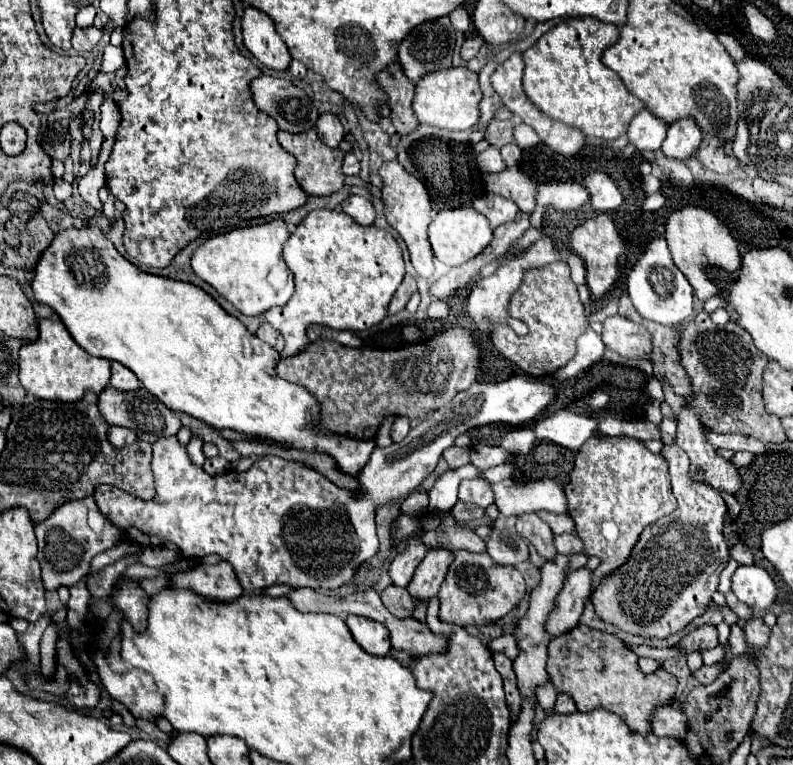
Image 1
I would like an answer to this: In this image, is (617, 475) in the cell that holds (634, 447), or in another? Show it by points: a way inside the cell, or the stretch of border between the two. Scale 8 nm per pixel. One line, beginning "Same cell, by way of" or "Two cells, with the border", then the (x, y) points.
Same cell, by way of (623, 465)

